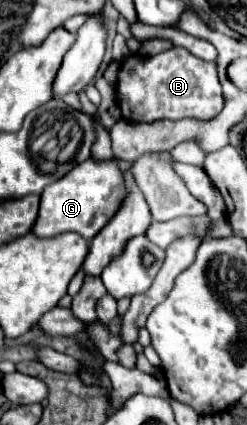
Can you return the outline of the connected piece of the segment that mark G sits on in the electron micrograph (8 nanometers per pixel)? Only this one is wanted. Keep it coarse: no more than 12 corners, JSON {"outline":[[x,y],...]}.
{"outline":[[86,160],[44,188],[32,234],[92,240],[118,210],[122,172]]}

